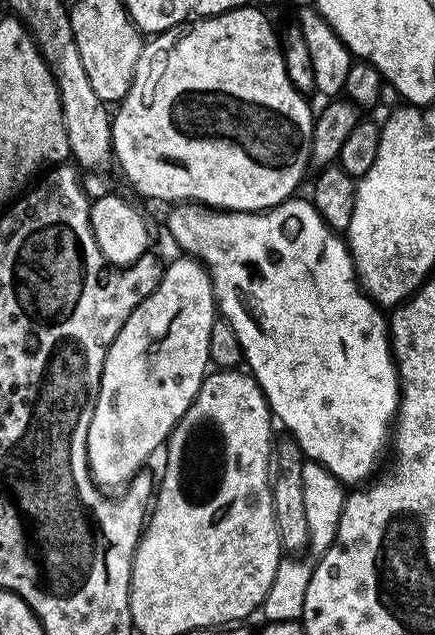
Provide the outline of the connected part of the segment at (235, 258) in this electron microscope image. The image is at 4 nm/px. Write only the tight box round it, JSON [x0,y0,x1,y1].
[167,199,399,486]

